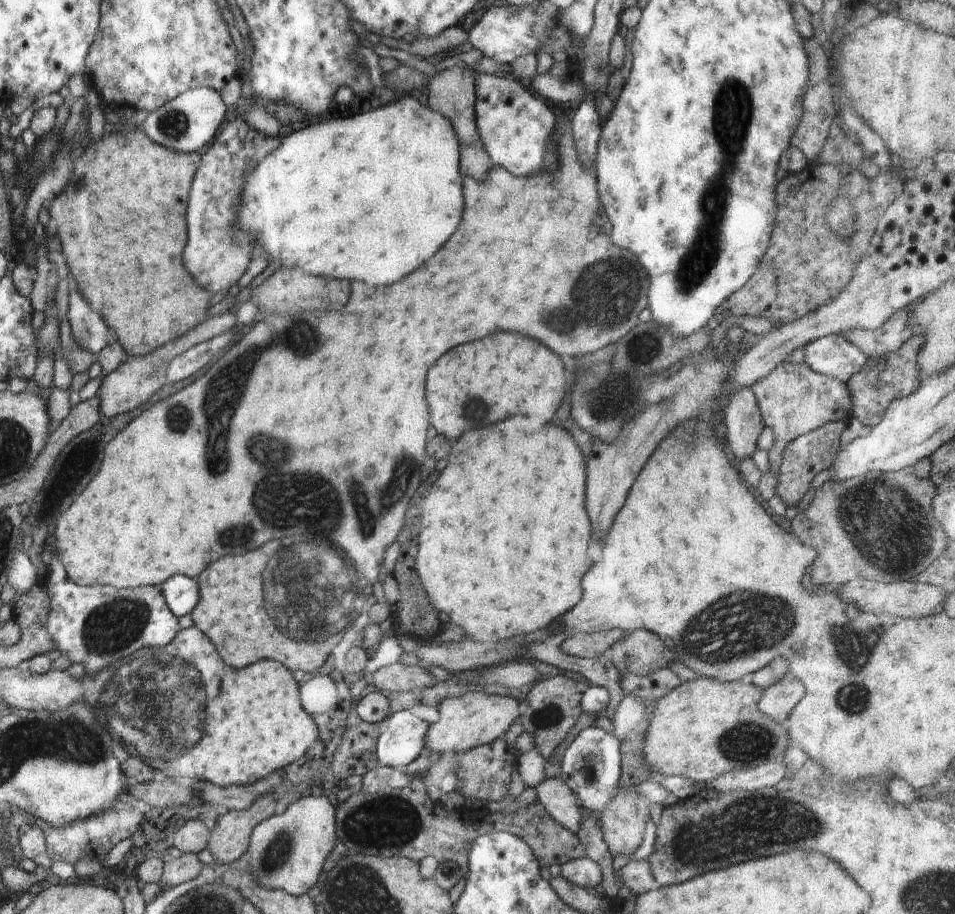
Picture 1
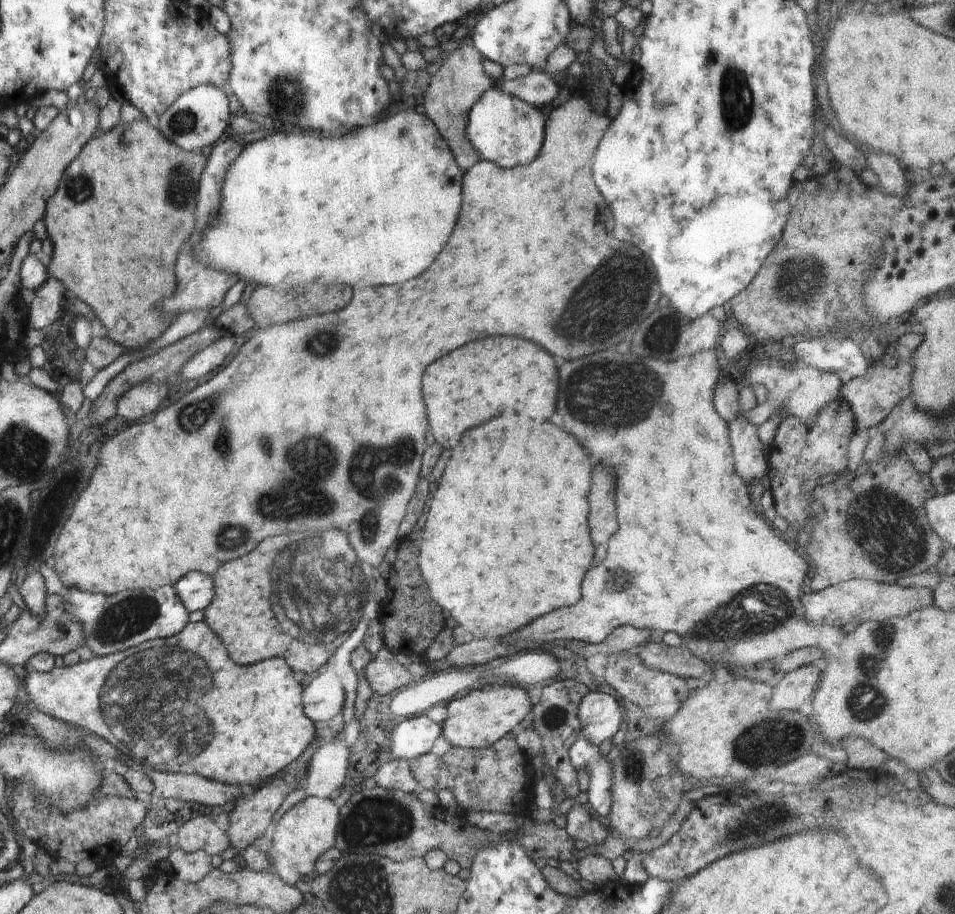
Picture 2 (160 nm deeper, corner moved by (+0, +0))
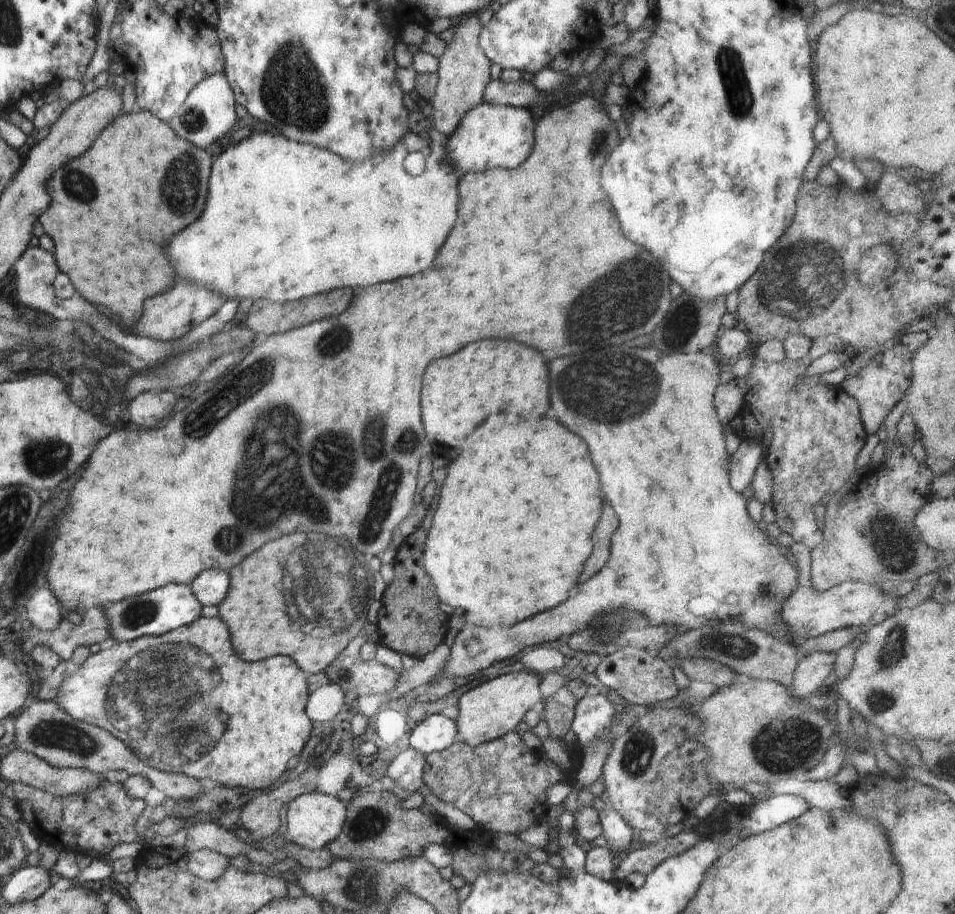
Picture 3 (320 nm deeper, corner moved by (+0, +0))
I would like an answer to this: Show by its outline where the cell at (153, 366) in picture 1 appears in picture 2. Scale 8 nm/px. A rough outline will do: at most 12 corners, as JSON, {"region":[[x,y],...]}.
{"region":[[142,384],[117,402],[117,415],[136,422],[166,398],[164,384]]}

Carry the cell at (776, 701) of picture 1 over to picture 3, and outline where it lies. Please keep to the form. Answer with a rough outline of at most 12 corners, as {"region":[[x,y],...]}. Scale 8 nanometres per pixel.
{"region":[[836,653],[800,656],[792,694],[797,699],[824,688]]}

